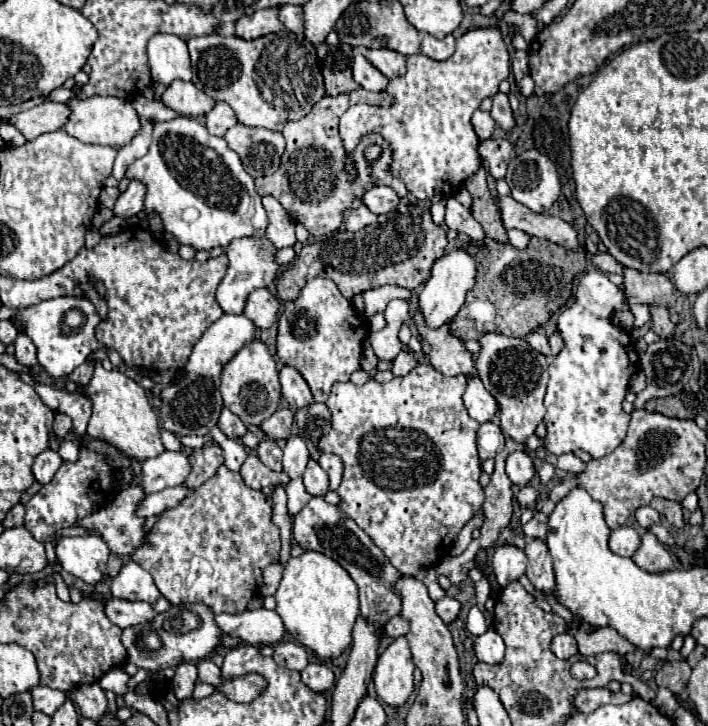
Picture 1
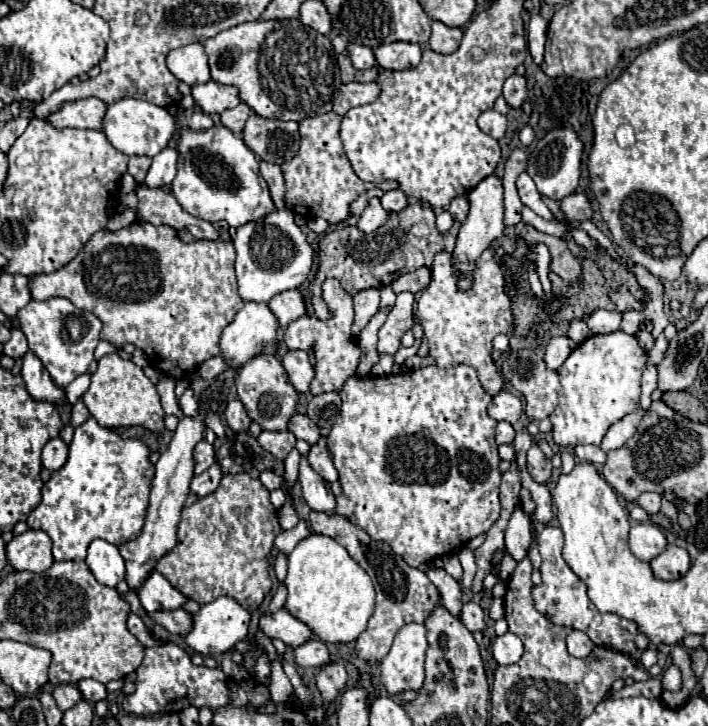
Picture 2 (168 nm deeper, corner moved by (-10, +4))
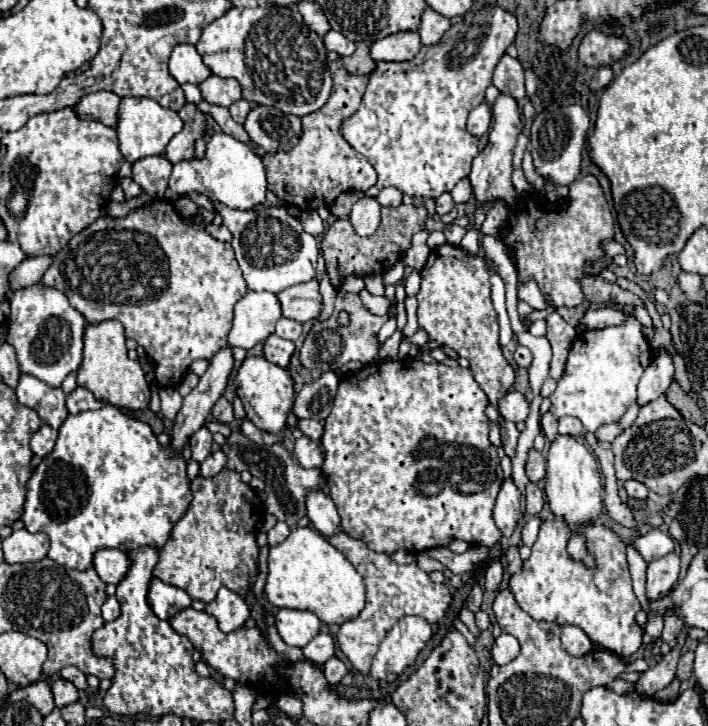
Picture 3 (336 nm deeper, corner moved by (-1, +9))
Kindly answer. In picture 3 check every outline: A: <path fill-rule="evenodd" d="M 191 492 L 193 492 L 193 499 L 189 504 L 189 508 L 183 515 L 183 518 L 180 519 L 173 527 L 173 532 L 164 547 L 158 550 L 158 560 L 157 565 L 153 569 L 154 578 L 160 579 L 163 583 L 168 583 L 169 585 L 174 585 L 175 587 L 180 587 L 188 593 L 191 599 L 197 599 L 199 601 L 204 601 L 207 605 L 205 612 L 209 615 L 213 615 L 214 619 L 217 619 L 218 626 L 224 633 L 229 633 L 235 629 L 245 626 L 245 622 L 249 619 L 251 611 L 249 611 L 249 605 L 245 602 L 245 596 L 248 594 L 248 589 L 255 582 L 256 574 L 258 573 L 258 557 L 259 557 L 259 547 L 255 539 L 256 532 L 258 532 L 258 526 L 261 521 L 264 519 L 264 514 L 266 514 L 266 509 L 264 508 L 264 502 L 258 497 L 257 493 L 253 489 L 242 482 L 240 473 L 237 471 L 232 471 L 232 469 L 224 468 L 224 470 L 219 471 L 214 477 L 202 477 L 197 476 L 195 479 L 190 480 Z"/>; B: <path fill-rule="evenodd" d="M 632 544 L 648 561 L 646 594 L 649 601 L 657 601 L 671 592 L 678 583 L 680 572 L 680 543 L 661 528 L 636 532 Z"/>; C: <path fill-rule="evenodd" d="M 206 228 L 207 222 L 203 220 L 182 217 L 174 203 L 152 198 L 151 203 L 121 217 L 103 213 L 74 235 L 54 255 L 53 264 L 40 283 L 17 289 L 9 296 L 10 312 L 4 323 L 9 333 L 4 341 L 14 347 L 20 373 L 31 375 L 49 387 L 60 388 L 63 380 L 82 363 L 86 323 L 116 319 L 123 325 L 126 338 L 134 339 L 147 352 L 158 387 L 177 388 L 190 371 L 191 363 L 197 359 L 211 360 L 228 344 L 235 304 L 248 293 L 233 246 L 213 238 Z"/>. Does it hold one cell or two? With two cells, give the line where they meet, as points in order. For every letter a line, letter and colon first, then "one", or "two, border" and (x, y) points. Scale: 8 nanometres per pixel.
A: two, border (244, 598), (237, 592), (223, 586), (206, 604)
B: two, border (677, 551), (669, 552), (661, 558), (648, 562)
C: two, border (40, 281), (45, 286), (57, 288), (86, 322)

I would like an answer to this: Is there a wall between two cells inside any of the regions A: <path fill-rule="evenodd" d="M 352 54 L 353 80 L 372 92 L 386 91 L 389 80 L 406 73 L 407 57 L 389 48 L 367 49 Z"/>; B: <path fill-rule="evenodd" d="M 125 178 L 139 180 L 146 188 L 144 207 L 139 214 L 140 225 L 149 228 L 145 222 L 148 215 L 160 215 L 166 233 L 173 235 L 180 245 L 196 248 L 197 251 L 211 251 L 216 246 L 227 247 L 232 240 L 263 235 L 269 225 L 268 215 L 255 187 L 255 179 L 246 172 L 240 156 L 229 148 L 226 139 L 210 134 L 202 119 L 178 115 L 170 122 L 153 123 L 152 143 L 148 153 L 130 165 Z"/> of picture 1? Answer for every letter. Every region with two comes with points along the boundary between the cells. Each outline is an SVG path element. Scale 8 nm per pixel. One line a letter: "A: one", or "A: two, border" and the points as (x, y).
A: two, border (364, 52), (364, 56), (389, 79)
B: one

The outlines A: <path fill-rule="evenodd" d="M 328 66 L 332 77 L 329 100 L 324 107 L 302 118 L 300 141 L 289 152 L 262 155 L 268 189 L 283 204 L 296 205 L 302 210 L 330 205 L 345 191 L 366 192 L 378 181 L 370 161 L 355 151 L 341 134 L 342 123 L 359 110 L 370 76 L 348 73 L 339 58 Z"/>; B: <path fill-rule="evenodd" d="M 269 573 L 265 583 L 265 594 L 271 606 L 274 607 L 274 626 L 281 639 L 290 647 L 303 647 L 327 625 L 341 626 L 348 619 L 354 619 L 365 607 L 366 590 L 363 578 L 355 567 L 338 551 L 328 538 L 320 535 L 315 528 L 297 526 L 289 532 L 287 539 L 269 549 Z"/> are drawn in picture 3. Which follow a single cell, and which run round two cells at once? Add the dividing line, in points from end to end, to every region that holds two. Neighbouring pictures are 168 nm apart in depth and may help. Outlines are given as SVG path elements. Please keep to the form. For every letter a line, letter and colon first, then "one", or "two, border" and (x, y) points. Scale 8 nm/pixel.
A: one
B: two, border (275, 609), (286, 607), (310, 610), (323, 626)

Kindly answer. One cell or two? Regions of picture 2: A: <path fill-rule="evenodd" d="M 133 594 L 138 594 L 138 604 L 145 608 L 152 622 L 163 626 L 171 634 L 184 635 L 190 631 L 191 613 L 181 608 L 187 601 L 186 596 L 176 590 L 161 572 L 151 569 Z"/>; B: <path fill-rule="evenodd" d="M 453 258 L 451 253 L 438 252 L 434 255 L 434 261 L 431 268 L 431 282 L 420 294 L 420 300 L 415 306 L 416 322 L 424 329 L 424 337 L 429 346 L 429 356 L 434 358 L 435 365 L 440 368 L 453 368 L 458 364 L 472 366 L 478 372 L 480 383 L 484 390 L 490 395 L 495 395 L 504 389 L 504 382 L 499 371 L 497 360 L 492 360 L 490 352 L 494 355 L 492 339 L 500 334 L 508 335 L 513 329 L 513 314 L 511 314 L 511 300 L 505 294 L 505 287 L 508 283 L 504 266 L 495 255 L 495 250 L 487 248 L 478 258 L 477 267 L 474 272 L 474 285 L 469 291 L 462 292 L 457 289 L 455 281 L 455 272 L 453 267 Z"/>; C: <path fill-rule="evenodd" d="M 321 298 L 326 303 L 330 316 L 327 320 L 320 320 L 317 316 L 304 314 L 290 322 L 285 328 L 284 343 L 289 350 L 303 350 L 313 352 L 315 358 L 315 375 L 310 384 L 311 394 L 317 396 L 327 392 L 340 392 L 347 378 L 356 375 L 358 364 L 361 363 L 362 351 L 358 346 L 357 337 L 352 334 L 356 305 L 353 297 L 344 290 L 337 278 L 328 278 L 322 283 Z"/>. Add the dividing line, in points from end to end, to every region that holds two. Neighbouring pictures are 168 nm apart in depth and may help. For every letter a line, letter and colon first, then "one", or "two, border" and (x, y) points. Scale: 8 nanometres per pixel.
A: two, border (180, 607), (169, 610), (157, 609), (148, 613)
B: one
C: one

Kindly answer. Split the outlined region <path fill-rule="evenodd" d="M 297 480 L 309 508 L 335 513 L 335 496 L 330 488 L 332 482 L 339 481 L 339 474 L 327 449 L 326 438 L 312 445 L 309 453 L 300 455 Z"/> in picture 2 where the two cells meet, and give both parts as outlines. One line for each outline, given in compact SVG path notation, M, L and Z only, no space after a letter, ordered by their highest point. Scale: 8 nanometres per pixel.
M326 438L319 439L309 450L310 466L319 474L323 480L332 484L339 481L338 470L334 466L332 456L327 449Z
M309 453L300 455L297 480L302 486L301 494L306 504L310 506L309 508L326 513L335 513L336 502L330 489L331 484L323 480L310 466Z

